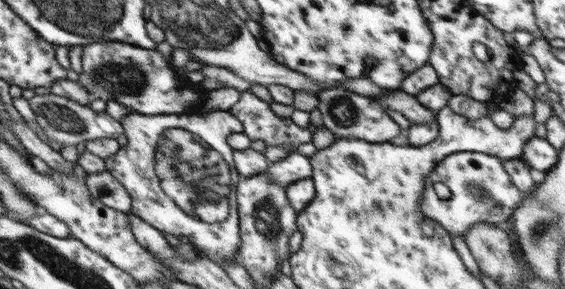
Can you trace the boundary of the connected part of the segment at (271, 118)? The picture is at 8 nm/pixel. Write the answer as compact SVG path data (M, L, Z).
M251 91L242 92L240 99L229 112L243 125L251 141L264 141L267 146L282 145L298 147L312 142L312 133L306 127L294 124L290 118L278 117L270 109L268 102L262 101Z

